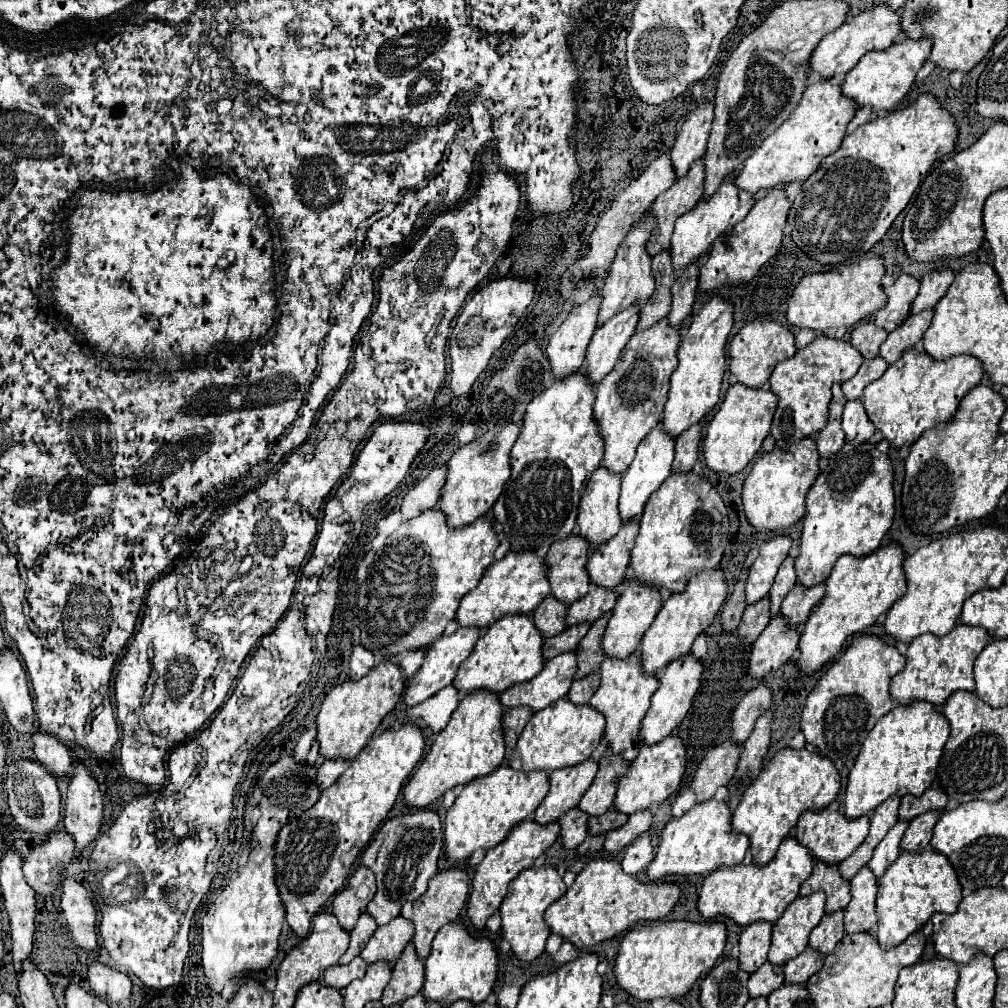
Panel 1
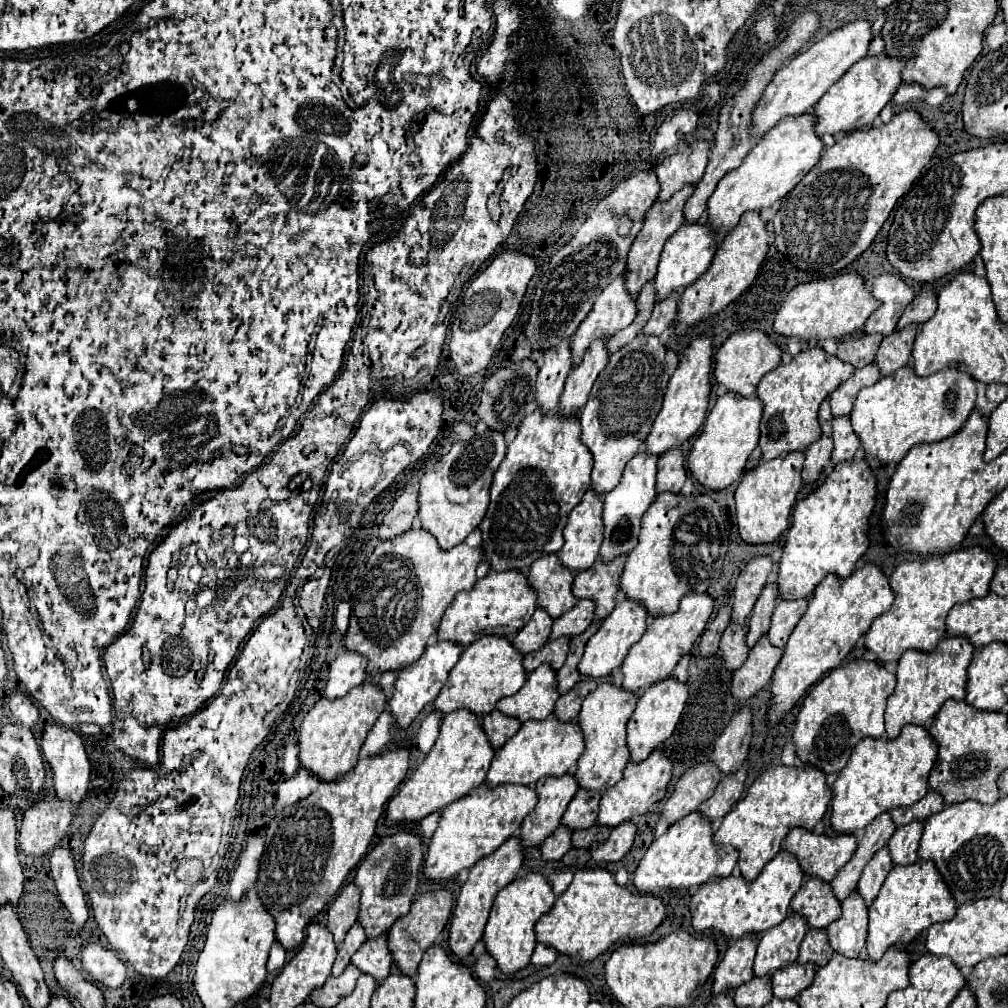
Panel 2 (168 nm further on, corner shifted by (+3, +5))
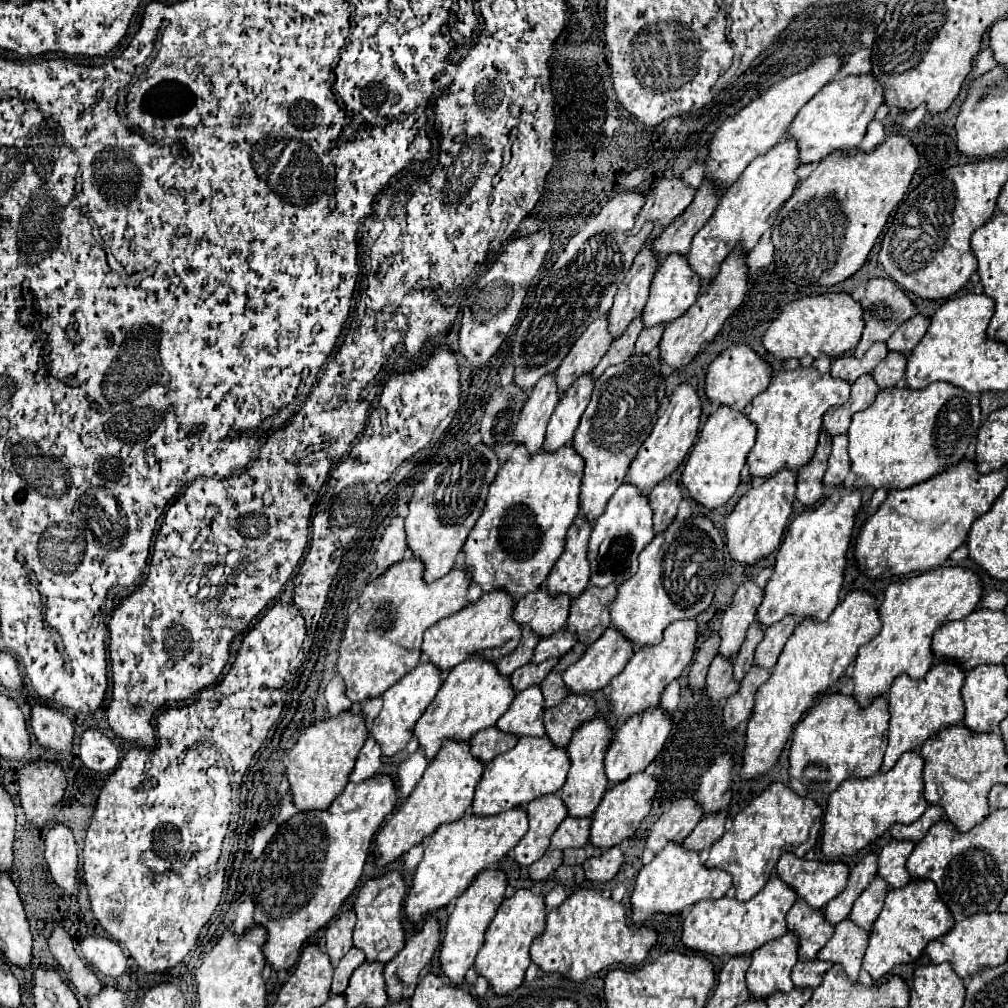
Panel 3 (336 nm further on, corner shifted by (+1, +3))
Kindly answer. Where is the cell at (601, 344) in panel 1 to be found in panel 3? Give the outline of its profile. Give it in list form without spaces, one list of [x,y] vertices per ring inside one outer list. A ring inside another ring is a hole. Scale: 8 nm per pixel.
[[[586,373],[586,377],[578,377],[574,385],[566,393],[562,393],[558,407],[552,413],[552,419],[548,423],[546,439],[544,439],[544,449],[560,449],[562,445],[570,443],[570,437],[574,437],[574,429],[578,427],[578,421],[590,401],[594,387],[594,377],[592,373]]]

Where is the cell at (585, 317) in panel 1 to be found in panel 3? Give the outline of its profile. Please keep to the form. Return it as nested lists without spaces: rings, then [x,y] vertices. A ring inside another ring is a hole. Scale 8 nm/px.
[[[554,371],[546,373],[528,395],[528,401],[518,417],[514,429],[514,441],[524,443],[530,453],[536,453],[544,443],[546,425],[558,405],[558,387],[554,383]]]

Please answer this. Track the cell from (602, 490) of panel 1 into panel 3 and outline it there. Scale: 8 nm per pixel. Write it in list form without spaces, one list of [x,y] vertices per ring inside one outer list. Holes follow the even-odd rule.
[[[578,517],[568,529],[566,549],[546,579],[550,593],[566,593],[570,597],[578,597],[588,587],[590,565],[586,561],[586,549],[590,533],[592,525],[586,521],[586,517]]]

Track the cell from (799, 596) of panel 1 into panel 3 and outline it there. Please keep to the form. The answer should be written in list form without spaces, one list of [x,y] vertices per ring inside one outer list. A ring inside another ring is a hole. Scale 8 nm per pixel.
[[[784,617],[782,621],[778,621],[778,625],[770,625],[770,629],[764,629],[764,639],[756,647],[756,665],[766,669],[772,669],[776,665],[778,655],[782,653],[788,637],[796,627],[796,619],[798,617]]]

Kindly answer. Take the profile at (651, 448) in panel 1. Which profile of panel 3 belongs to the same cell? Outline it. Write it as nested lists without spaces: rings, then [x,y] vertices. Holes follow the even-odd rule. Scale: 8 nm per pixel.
[[[622,483],[612,499],[608,501],[604,513],[594,521],[594,531],[590,535],[590,583],[598,587],[606,587],[608,583],[624,583],[634,575],[638,569],[638,555],[642,549],[652,541],[654,527],[652,527],[652,509],[648,497],[630,483]]]

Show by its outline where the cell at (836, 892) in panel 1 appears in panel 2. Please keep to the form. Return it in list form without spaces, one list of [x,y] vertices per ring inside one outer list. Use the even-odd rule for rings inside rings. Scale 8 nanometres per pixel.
[[[804,879],[798,895],[790,903],[790,911],[802,915],[808,929],[826,929],[840,917],[840,901],[832,895],[828,883],[816,883],[816,879]]]

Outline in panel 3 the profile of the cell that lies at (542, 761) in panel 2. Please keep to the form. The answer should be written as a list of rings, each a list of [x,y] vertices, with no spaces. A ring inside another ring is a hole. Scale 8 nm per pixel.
[[[520,737],[516,747],[494,757],[486,765],[480,785],[476,787],[472,811],[476,815],[494,815],[512,807],[526,807],[532,799],[556,793],[562,789],[562,781],[566,781],[566,769],[570,767],[570,759],[566,757],[566,747],[558,747],[544,737]]]

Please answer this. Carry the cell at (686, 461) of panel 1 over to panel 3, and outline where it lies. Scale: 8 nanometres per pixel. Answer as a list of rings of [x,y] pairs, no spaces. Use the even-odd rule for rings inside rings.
[[[672,477],[662,479],[652,491],[650,491],[650,505],[654,511],[654,531],[664,531],[672,519],[676,517],[678,503],[682,501],[682,489],[680,483]]]

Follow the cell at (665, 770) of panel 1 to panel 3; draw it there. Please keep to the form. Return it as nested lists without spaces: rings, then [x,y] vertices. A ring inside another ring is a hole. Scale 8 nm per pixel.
[[[634,773],[634,775],[630,775],[630,779],[614,783],[606,791],[598,809],[594,811],[592,829],[590,829],[590,843],[596,847],[608,849],[608,847],[620,845],[626,837],[632,837],[634,831],[638,829],[638,825],[642,823],[642,819],[648,815],[648,811],[652,807],[652,799],[656,795],[656,789],[658,789],[658,781],[646,773]]]

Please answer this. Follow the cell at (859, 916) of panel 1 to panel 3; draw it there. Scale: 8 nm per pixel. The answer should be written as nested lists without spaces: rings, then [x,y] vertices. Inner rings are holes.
[[[850,917],[836,925],[832,939],[818,951],[818,959],[840,963],[852,981],[858,981],[858,973],[862,969],[864,951],[868,947],[868,933],[854,925]]]

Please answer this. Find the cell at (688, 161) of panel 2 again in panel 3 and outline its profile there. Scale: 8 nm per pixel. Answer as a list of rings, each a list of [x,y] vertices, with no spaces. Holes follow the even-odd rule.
[[[664,175],[646,197],[646,205],[642,207],[638,219],[662,223],[666,227],[692,203],[694,193],[696,189],[686,185],[682,177]]]

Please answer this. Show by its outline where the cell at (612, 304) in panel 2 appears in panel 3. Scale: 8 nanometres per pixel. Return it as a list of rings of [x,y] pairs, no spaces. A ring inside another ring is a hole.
[[[606,313],[598,317],[598,321],[592,321],[592,325],[588,325],[588,329],[578,337],[574,347],[568,351],[568,355],[556,369],[556,383],[560,393],[564,393],[582,373],[592,371],[602,359],[602,355],[610,349],[614,337],[610,337],[608,327],[610,321]]]

